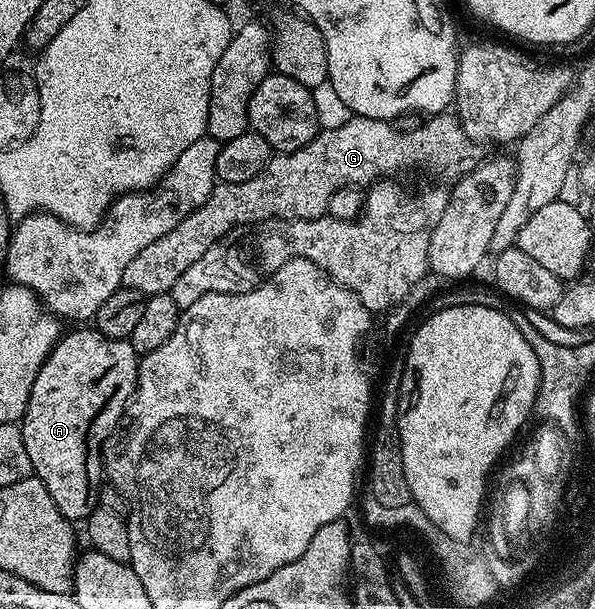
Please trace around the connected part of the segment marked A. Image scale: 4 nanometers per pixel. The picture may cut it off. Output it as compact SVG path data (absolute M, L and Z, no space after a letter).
M96 327L74 328L77 328L74 332L66 331L62 335L53 347L53 353L43 362L39 374L35 374L35 386L31 386L31 398L19 423L23 443L27 445L27 454L31 457L33 475L41 479L43 486L47 486L47 494L51 494L51 498L55 498L55 506L59 506L59 514L66 516L70 522L84 522L99 506L103 483L101 447L116 430L121 415L123 420L137 390L139 353L128 340L107 338Z

